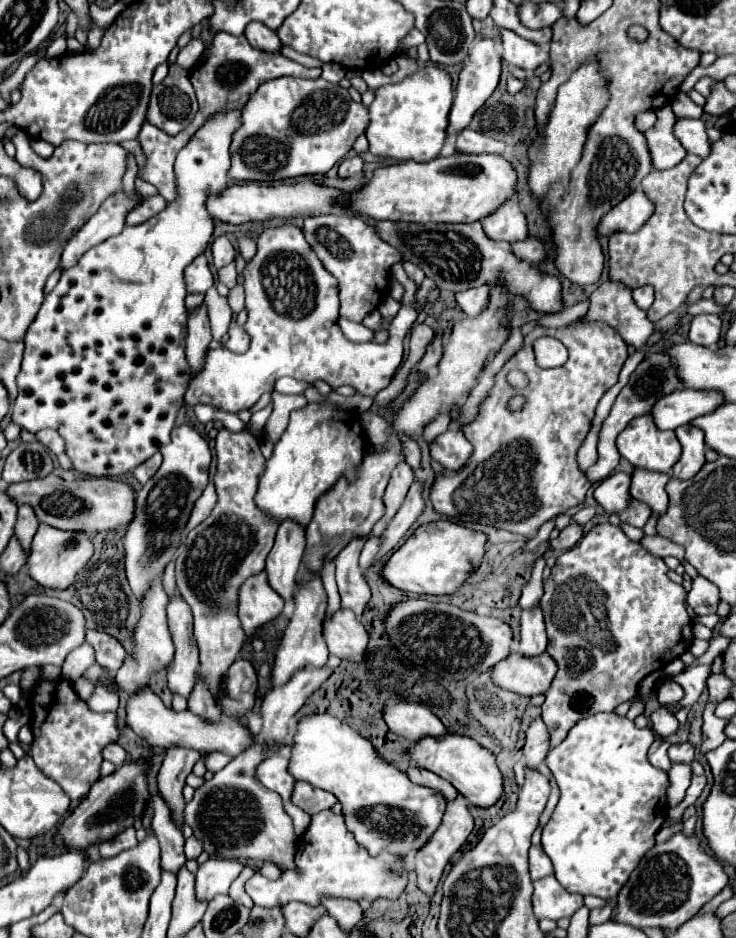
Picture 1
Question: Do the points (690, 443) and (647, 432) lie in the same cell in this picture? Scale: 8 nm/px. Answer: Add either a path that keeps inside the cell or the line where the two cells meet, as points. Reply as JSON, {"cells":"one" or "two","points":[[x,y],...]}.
{"cells":"two","points":[[669,473],[671,472],[673,465],[675,465],[675,463],[677,463],[677,461],[680,459],[682,453],[681,444],[677,439],[675,430]]}

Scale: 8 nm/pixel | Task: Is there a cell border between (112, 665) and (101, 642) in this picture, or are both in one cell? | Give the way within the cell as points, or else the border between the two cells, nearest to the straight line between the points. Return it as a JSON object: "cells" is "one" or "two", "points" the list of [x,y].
{"cells":"one","points":[[100,655]]}

